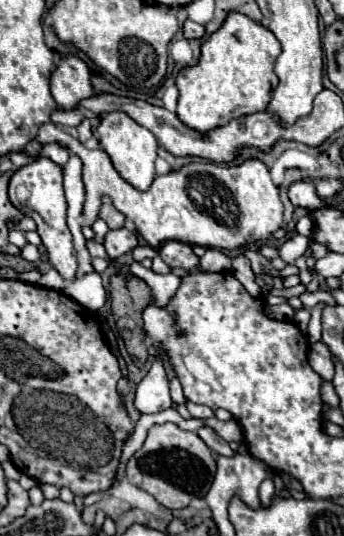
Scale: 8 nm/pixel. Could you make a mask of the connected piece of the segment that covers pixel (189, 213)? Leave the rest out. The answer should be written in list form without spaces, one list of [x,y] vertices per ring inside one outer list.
[[[51,122],[41,126],[37,138],[41,146],[51,142],[67,144],[83,162],[83,184],[86,200],[83,214],[87,216],[87,226],[92,226],[98,218],[101,198],[109,196],[113,206],[135,222],[137,232],[145,238],[151,248],[159,248],[165,242],[177,240],[183,244],[199,244],[203,248],[237,250],[253,242],[265,242],[283,224],[283,204],[279,200],[279,190],[271,182],[269,168],[259,162],[243,162],[241,166],[221,166],[207,162],[191,162],[177,172],[157,176],[153,186],[141,194],[133,190],[119,174],[113,170],[109,156],[103,150],[87,150],[75,136],[57,130]]]

